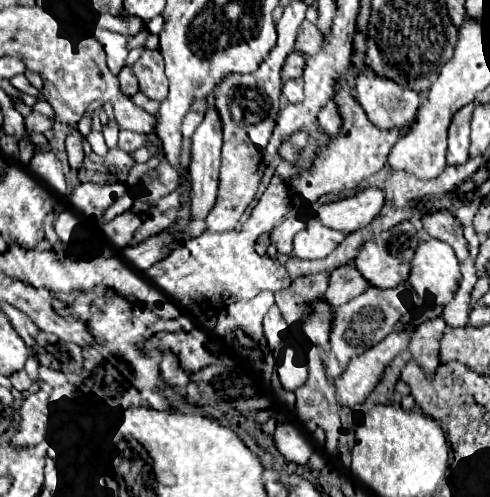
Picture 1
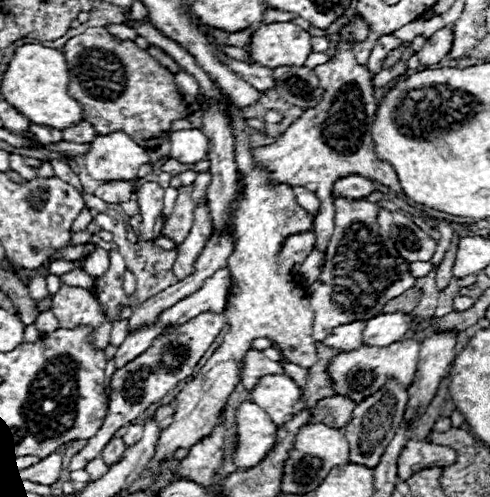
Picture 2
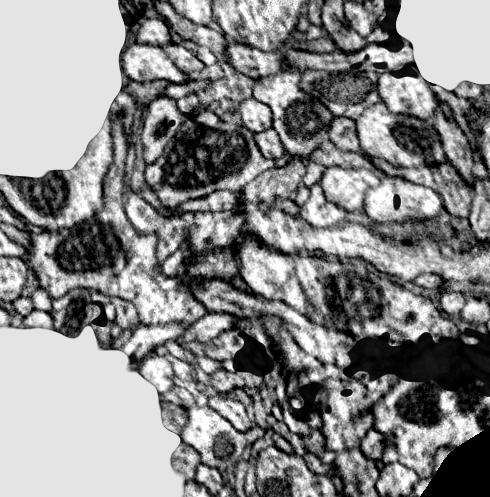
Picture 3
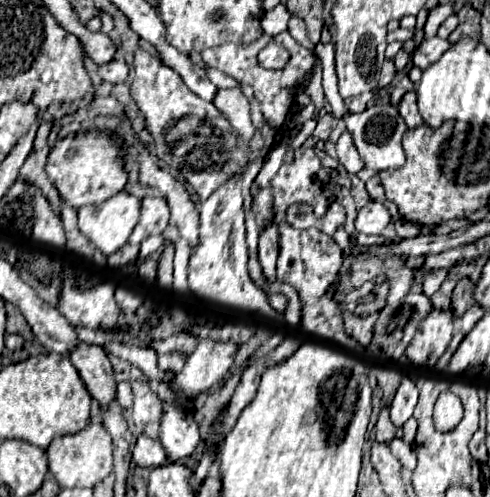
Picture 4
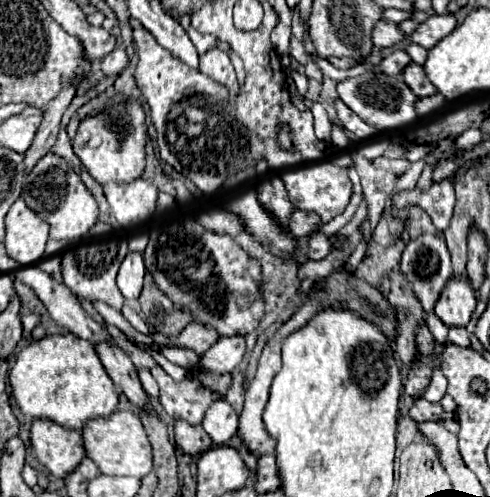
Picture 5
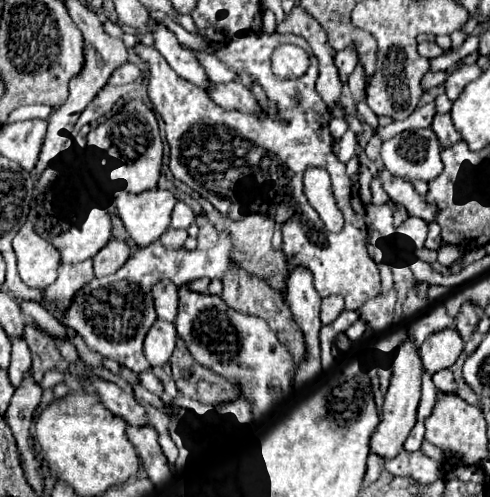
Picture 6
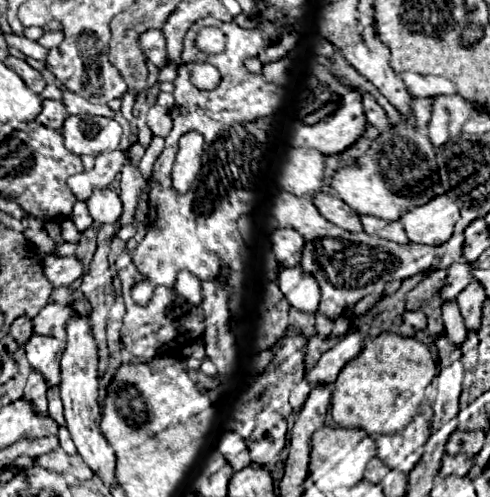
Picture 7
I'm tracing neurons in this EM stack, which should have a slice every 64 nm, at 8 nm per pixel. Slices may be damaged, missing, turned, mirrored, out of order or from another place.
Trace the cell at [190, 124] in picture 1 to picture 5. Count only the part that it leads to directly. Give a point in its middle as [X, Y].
[201, 43]

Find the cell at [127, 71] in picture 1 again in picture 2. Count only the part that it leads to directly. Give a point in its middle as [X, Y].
[77, 277]

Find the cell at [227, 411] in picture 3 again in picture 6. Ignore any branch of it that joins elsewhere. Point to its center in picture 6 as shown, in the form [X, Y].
[402, 191]

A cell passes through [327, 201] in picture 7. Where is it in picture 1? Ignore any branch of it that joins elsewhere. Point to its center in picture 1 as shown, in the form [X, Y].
[343, 284]

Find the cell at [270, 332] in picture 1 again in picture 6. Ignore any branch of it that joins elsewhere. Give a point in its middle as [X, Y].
[165, 295]

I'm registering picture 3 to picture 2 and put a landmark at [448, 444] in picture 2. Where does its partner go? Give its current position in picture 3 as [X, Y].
[324, 18]

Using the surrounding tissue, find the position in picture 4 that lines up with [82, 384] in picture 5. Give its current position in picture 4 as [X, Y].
[58, 402]

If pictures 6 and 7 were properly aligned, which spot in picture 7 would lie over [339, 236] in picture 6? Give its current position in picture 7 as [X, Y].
[176, 203]

